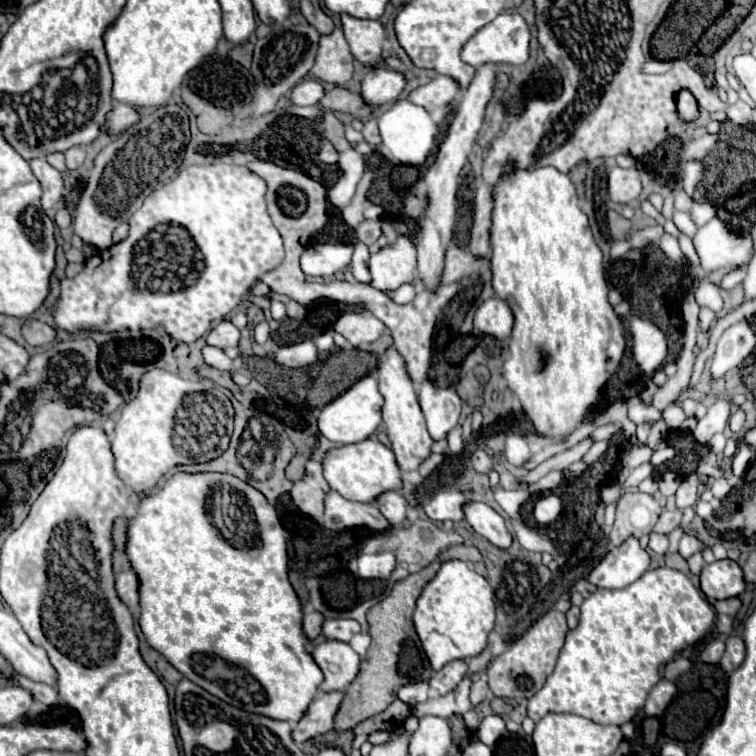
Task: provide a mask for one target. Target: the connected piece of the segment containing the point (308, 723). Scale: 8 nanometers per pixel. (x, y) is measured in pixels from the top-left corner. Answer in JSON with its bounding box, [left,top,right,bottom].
[293,692,343,744]

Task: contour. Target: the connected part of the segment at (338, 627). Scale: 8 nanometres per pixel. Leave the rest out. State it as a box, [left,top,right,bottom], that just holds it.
[323,618,361,642]

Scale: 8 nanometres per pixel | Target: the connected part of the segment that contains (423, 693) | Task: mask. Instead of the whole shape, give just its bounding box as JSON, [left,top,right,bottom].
[399,682,429,706]

